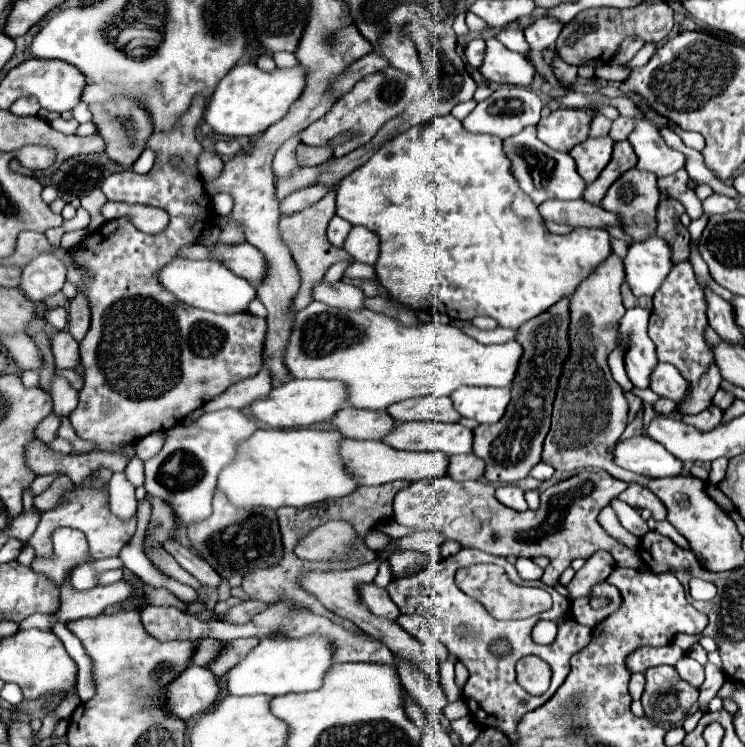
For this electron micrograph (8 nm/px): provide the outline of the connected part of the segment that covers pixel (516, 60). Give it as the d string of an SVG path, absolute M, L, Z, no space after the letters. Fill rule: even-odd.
M495 38L487 40L485 58L483 64L479 66L479 72L487 82L515 86L529 86L535 76L535 68L527 62L523 54L507 50Z

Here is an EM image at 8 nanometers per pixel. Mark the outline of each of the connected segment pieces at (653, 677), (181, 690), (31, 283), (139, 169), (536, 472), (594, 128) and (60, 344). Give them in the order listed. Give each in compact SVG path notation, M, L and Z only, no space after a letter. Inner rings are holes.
M673 666L649 668L645 672L645 678L647 678L647 684L645 684L645 692L641 696L641 702L645 708L645 716L655 720L657 724L669 726L671 722L681 722L687 716L687 712L691 710L691 706L697 702L699 690L695 686L691 686L689 682L685 682Z
M187 666L163 688L163 710L167 716L189 720L205 712L219 694L215 676L203 666Z
M41 254L23 268L21 290L31 302L39 302L59 292L65 284L65 262L57 254Z
M145 148L143 154L137 158L137 162L133 164L133 170L135 170L137 174L147 174L147 172L151 170L153 162L155 162L155 152L149 150L149 148Z
M539 462L539 464L531 470L529 476L533 476L533 478L537 478L537 480L543 482L543 480L549 480L549 478L553 476L553 472L555 472L555 470L553 470L549 464L541 464L541 462Z
M595 114L591 120L591 134L589 136L607 136L611 128L611 120L603 114Z
M65 330L51 336L51 348L57 368L75 368L79 360L79 344Z

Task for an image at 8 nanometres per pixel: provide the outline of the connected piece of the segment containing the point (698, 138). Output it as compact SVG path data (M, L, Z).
M667 120L667 126L673 126L673 128L675 128L675 132L681 137L687 147L699 151L703 150L705 147L705 140L701 134L684 131L679 128L679 126L677 126L673 120Z

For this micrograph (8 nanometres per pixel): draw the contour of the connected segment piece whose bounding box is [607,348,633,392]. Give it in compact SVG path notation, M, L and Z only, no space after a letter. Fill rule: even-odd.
M615 348L615 350L607 356L607 360L609 360L609 370L611 370L611 374L613 374L613 380L615 380L625 392L633 390L633 382L629 380L627 372L625 372L625 364L623 364L623 348L621 348L621 350Z

